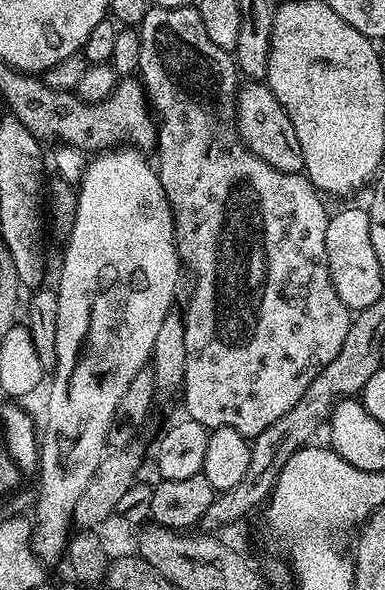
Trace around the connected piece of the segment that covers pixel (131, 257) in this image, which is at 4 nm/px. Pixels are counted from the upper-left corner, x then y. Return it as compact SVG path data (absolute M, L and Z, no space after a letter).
M111 148L101 151L97 156L91 157L86 164L86 171L82 177L82 183L76 187L78 195L78 203L76 204L75 220L71 226L70 233L65 239L66 251L62 254L62 267L58 270L58 283L56 289L58 291L58 311L56 312L56 356L58 357L58 367L52 371L53 382L51 384L52 400L49 401L49 421L46 430L41 431L40 434L40 451L41 457L38 460L38 470L36 473L36 480L38 480L38 503L34 506L34 514L32 513L32 529L30 531L30 545L34 547L35 554L43 563L49 564L53 558L60 559L67 553L68 533L66 529L71 529L74 521L74 509L76 508L76 500L80 500L80 492L84 492L84 487L88 485L88 480L92 480L92 472L96 472L96 468L102 463L104 455L108 450L108 439L110 437L110 427L114 425L114 416L116 414L116 404L120 404L120 396L124 396L124 392L128 392L128 384L132 384L132 380L136 376L136 372L147 369L150 353L156 344L156 331L160 328L160 324L164 324L164 316L171 313L175 309L174 306L174 293L178 290L178 270L180 271L180 259L178 257L178 244L174 240L174 213L170 210L170 205L166 199L164 188L158 179L158 171L153 165L150 166L146 163L147 155L139 152L134 148Z

